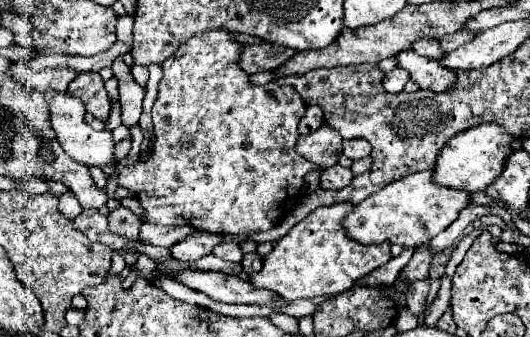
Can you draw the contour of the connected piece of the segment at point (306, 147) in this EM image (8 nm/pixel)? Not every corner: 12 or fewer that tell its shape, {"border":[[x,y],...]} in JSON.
{"border":[[330,124],[298,136],[296,152],[318,166],[334,166],[342,136]]}

